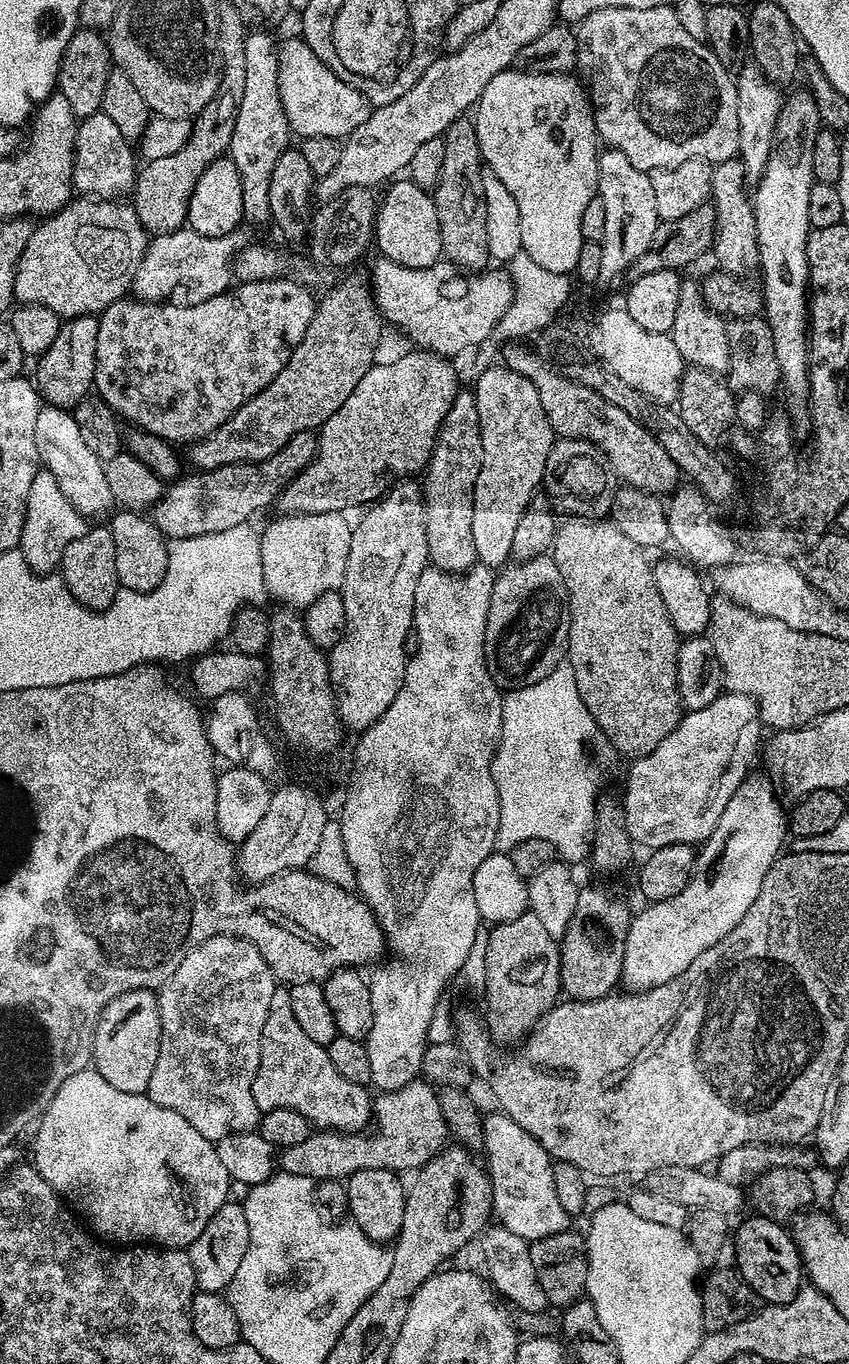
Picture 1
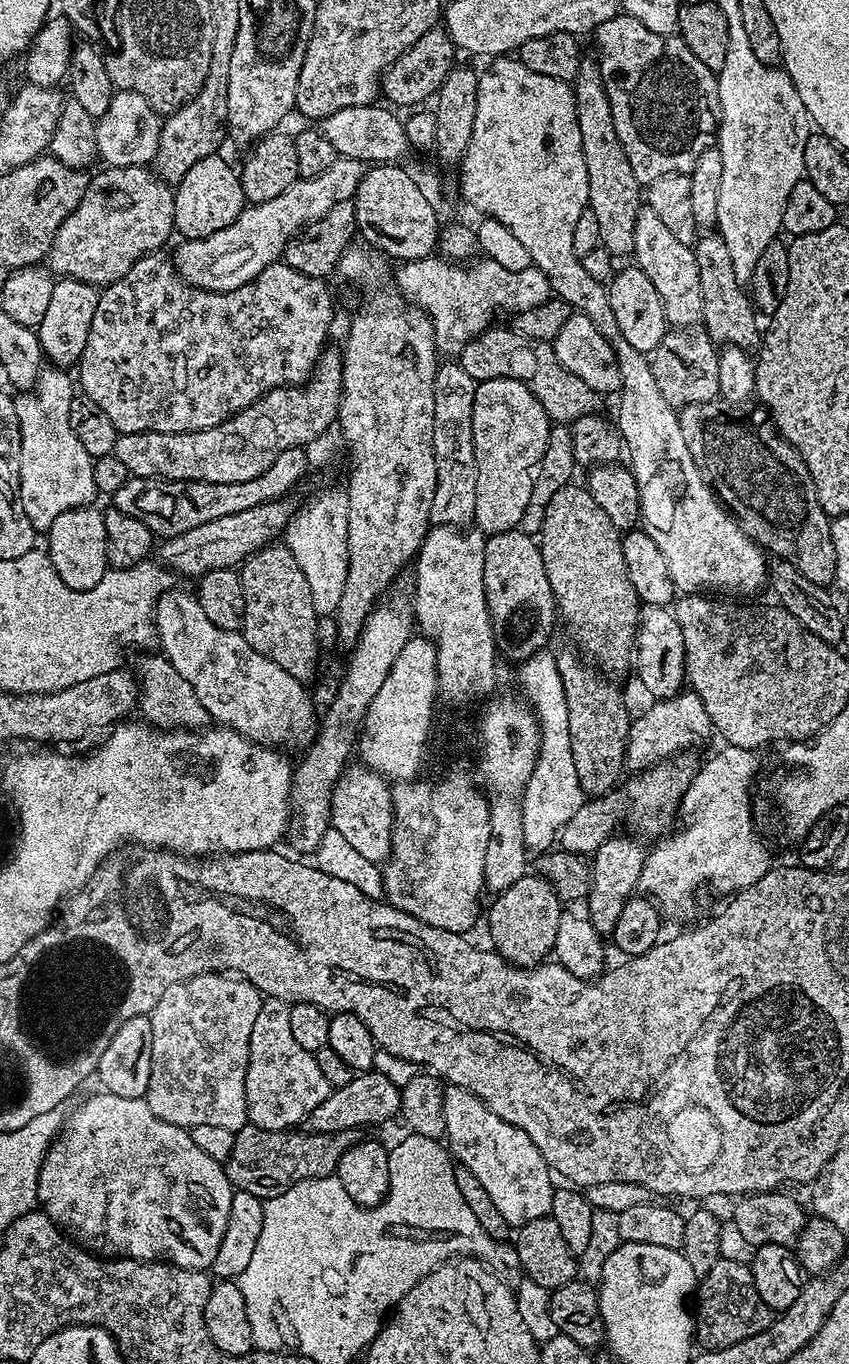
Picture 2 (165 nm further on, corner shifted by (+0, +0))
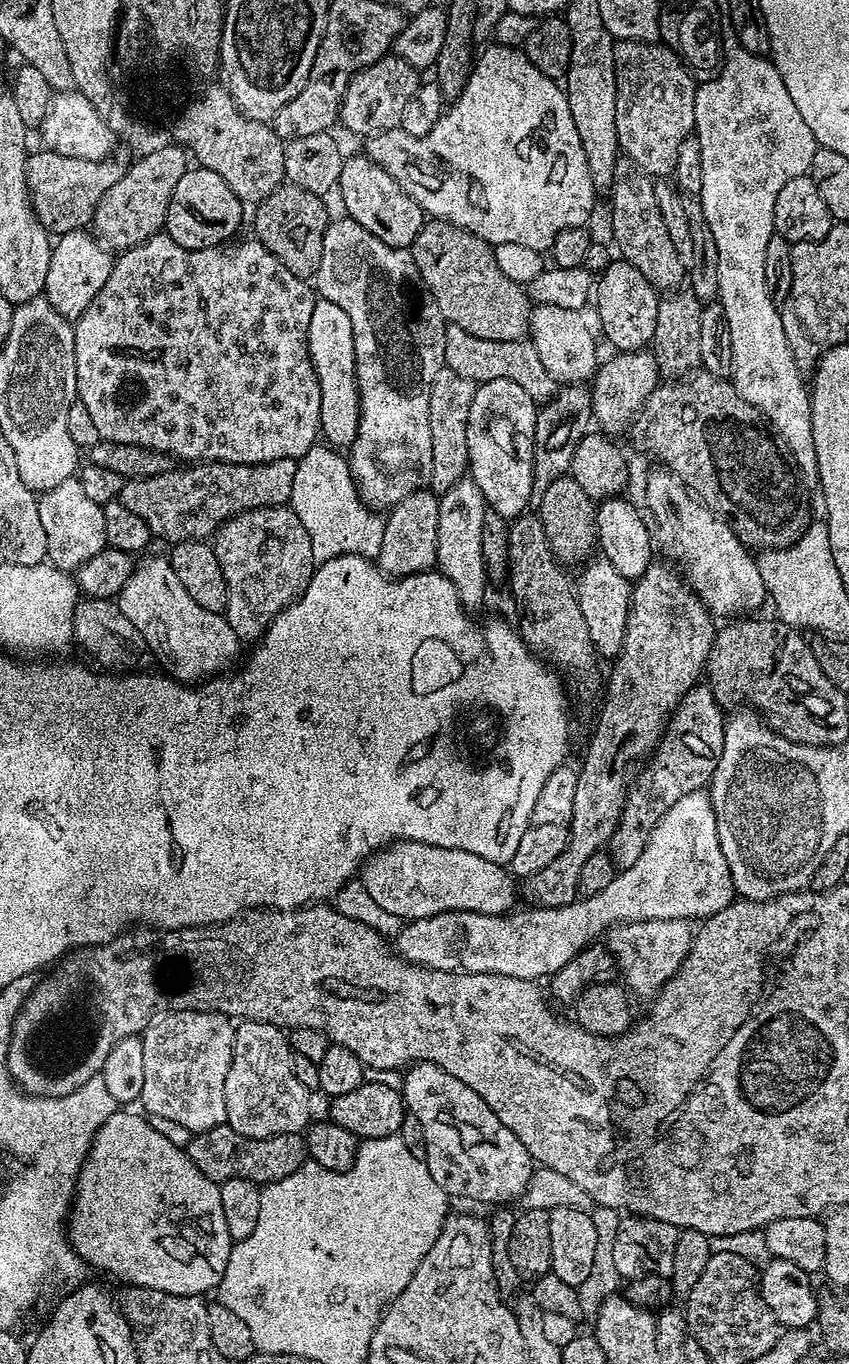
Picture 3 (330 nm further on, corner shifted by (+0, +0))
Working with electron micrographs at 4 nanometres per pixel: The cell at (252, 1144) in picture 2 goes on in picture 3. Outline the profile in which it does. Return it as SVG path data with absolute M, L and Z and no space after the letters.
M220 1124L208 1131L195 1133L186 1149L188 1157L202 1174L217 1184L230 1178L254 1181L258 1185L273 1184L286 1174L294 1174L308 1160L308 1146L301 1133L278 1134L270 1138L247 1138L228 1124Z

